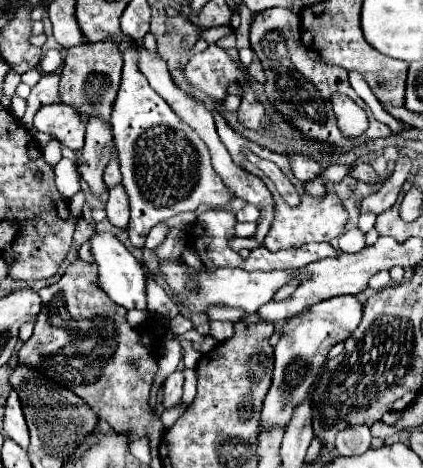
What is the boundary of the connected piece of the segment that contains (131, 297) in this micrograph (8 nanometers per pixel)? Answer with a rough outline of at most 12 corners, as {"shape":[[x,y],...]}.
{"shape":[[111,233],[91,251],[101,289],[125,309],[147,311],[143,265]]}

